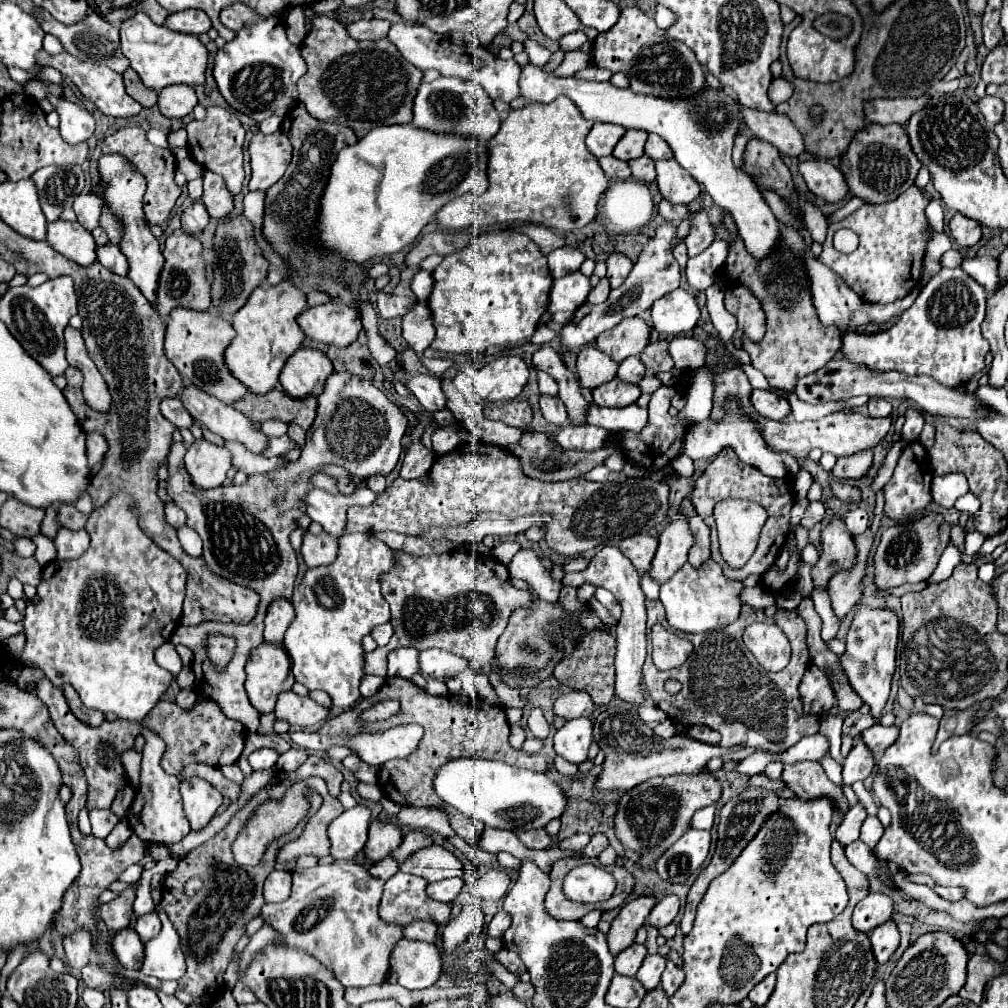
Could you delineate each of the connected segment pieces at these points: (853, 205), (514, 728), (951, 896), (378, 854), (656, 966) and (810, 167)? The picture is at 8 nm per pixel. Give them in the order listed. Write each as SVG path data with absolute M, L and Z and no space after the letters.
M852 197L852 199L850 199L850 201L848 201L844 207L842 207L842 209L838 209L836 213L832 213L832 215L830 215L830 219L832 219L832 221L840 221L840 219L848 217L850 213L854 213L856 209L860 209L860 207L862 207L862 205L866 205L866 203L868 203L866 199L860 199L860 197Z
M510 723L510 745L514 749L520 749L520 745L524 743L524 739L526 739L526 733L520 727L520 723Z
M937 885L933 888L933 891L947 901L958 901L962 899L960 889L956 889L956 887L942 887Z
M372 821L368 829L368 843L364 847L364 857L370 863L378 863L390 855L402 841L402 831L390 821Z
M646 955L640 971L636 973L636 979L644 985L646 991L652 991L660 985L660 975L666 967L666 959L662 955Z
M808 159L798 163L798 171L806 181L806 187L816 197L822 197L830 203L836 203L846 197L848 185L840 169L836 169L830 161L824 159Z

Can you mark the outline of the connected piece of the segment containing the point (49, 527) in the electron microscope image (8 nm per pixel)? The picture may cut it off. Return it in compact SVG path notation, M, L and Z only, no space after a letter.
M48 507L48 509L46 509L46 517L44 517L44 521L42 521L42 529L40 529L40 533L46 535L48 539L54 539L54 537L56 537L56 531L58 531L56 521L52 521L52 513L56 513L56 509L54 509L54 507Z

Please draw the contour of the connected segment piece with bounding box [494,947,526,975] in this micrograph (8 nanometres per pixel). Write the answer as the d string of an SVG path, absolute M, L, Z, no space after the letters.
M502 947L498 953L494 953L494 959L496 959L498 963L502 963L502 965L504 965L508 971L512 971L514 975L526 973L524 963L520 961L520 957L518 957L514 951L508 951L506 947Z

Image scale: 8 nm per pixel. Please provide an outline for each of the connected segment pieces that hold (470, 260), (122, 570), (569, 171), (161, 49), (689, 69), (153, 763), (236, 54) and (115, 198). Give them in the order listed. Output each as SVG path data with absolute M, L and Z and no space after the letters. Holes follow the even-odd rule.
M494 229L474 237L466 247L444 255L442 263L434 269L434 289L428 297L428 309L436 327L434 351L464 355L484 353L490 345L524 345L534 335L540 317L548 309L548 295L552 289L552 275L538 245L516 229Z
M116 491L108 503L104 503L102 507L94 509L92 515L88 517L86 521L86 531L90 535L90 547L88 551L80 557L80 559L74 559L74 561L52 561L48 563L44 569L42 569L42 583L38 587L38 595L40 595L40 603L34 605L28 597L24 597L20 593L20 585L16 579L10 579L10 585L8 585L8 595L12 599L24 599L28 605L26 605L26 611L24 611L24 633L26 633L26 647L22 653L16 653L12 655L12 659L16 659L18 663L22 665L34 665L34 667L40 667L44 671L44 675L56 685L56 687L64 687L64 685L72 685L82 703L90 709L96 709L96 711L102 711L102 713L114 713L118 715L120 719L126 719L126 721L142 721L144 715L150 713L150 709L160 701L160 697L166 693L166 689L170 687L172 683L172 673L168 673L166 669L158 667L156 661L154 661L154 651L170 641L174 629L180 625L180 615L182 615L182 601L184 601L184 589L186 589L186 569L180 565L180 561L176 561L170 553L166 553L164 549L160 549L158 553L158 545L140 529L138 525L138 517L132 513L134 511L134 499L132 495L128 495L126 491Z
M556 97L552 103L528 103L522 109L510 111L500 131L490 139L490 161L488 161L488 181L490 187L482 195L466 193L458 199L452 199L444 209L440 209L438 223L448 229L464 229L474 225L474 229L504 225L504 223L542 223L558 233L574 231L588 225L596 217L596 203L600 195L608 189L608 179L598 165L598 159L586 149L586 135L592 129L592 121L584 121L580 111L568 97ZM546 209L550 209L552 217L546 217Z
M136 13L134 17L120 23L120 47L122 47L122 53L126 55L126 59L130 59L130 67L140 75L142 83L154 91L160 91L174 83L184 83L184 85L202 85L204 83L208 51L200 43L200 39L196 35L170 31L164 25L154 25L154 21L146 13Z
M626 7L620 13L618 23L608 33L600 33L594 41L592 61L596 67L610 69L612 73L624 71L630 77L630 89L636 93L656 93L660 97L680 97L680 93L694 93L704 81L704 69L696 61L692 49L688 49L682 41L670 39L666 31L662 31L652 17L642 13L636 7ZM654 45L658 51L641 53L645 46Z
M144 729L142 735L146 739L146 747L144 747L144 757L142 757L140 791L134 797L134 803L130 807L128 823L134 829L134 833L146 843L174 845L190 833L190 825L188 825L188 819L184 817L182 799L180 799L180 791L178 791L180 781L176 775L168 775L168 773L164 773L164 769L160 769L160 757L164 753L164 741L160 741L160 737L156 737L148 729Z
M232 3L228 7L222 9L220 13L220 21L222 25L226 25L228 29L236 31L236 37L232 41L228 41L224 45L224 49L220 49L214 57L214 79L218 83L218 89L222 93L222 97L226 99L226 103L230 107L234 107L236 111L252 117L254 121L264 121L270 115L280 115L284 117L296 103L298 103L298 89L296 83L298 79L306 73L306 63L300 55L300 47L292 45L286 37L286 27L284 27L284 19L282 15L260 15L256 13L250 5L246 3Z
M102 155L100 157L100 177L108 185L106 187L106 199L110 203L110 209L124 223L124 235L122 235L120 249L130 263L128 277L144 293L144 297L148 297L148 301L154 303L158 277L160 277L160 271L164 267L164 257L160 253L160 245L158 245L156 237L150 233L150 227L148 227L148 223L144 219L144 213L142 213L142 195L144 195L144 189L146 189L146 181L120 155Z

